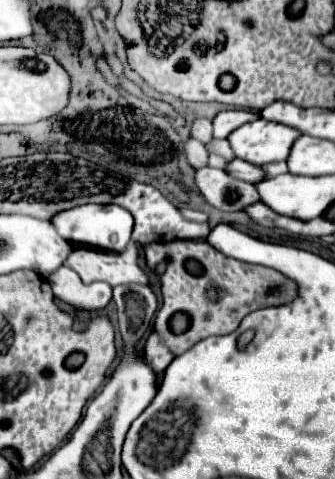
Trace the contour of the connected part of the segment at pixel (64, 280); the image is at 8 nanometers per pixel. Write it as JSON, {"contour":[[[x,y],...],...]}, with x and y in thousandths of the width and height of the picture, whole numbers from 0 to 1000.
{"contour":[[[179,557],[143,578],[143,591],[155,587],[161,620],[203,633],[221,645],[245,645],[263,653],[281,653],[293,645],[310,645],[334,624],[334,599],[310,587],[287,591],[245,591],[227,566],[203,557]]]}

